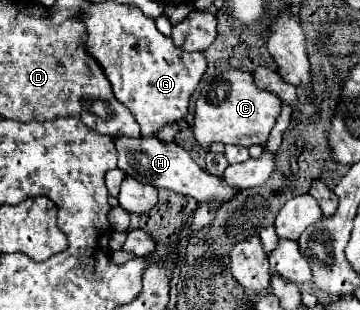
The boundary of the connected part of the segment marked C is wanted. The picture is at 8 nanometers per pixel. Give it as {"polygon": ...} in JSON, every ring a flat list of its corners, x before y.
{"polygon":[[230,69,216,75,208,85,202,87,194,107,194,139,208,149,210,143,236,143,236,145,264,145,270,129,280,115,282,101,276,93,258,89,254,73,242,69]]}

